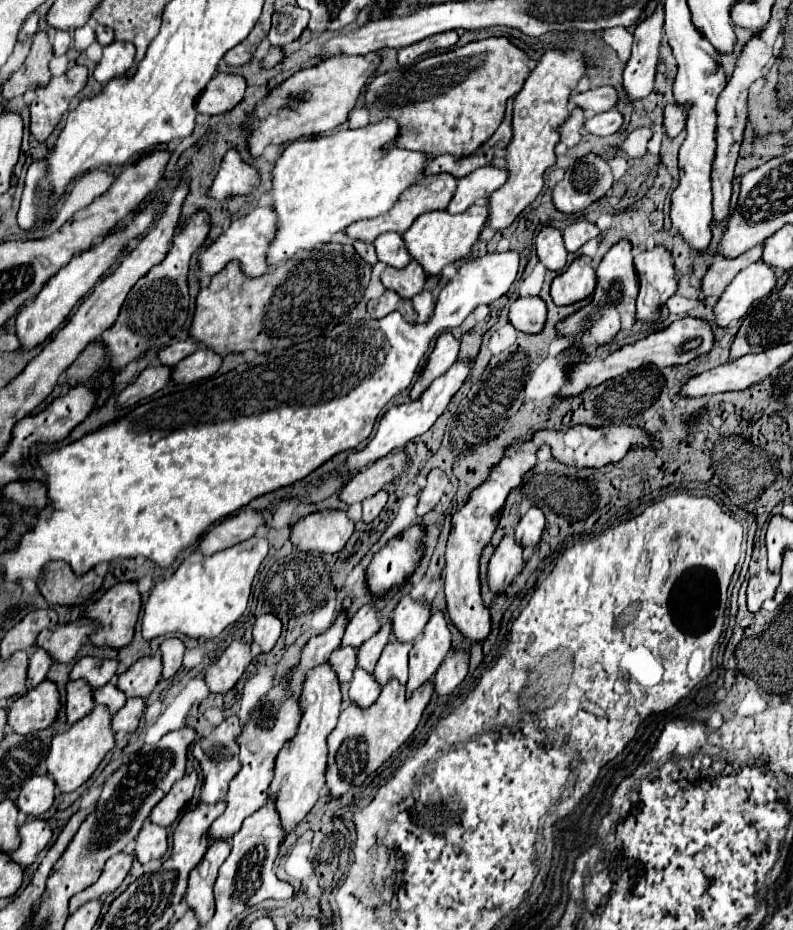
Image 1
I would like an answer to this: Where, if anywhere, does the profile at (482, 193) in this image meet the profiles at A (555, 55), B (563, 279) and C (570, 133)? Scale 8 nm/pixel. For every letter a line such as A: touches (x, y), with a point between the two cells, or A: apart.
A: touches (503, 185)
B: apart
C: apart

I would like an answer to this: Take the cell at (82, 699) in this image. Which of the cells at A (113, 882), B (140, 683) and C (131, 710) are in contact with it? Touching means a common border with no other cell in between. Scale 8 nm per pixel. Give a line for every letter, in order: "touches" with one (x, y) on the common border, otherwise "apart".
A: apart
B: apart
C: apart

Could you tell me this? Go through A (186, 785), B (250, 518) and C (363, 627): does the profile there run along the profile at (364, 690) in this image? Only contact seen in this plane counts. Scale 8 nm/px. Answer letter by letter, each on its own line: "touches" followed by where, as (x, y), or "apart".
A: apart
B: apart
C: apart

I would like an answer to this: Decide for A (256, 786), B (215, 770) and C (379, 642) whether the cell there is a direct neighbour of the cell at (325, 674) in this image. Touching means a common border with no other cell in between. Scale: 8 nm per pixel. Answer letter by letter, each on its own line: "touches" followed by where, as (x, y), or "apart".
A: touches (282, 746)
B: apart
C: apart

